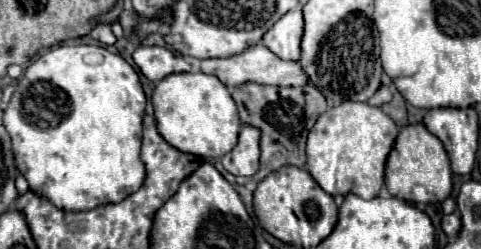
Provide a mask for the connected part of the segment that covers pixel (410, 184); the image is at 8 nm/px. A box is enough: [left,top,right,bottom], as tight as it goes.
[386,124,452,204]

